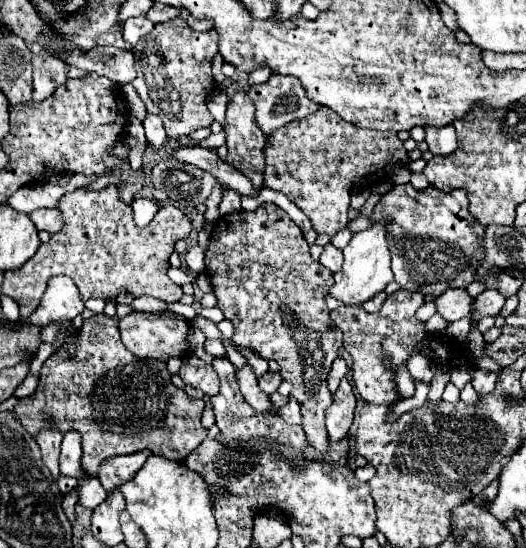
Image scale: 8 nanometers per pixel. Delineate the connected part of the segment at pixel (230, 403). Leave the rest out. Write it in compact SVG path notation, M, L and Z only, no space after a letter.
M214 358L212 366L214 366L214 370L218 372L218 378L220 378L220 392L212 398L212 410L214 410L214 416L216 416L216 426L220 428L222 436L226 436L230 440L234 440L234 438L242 438L242 440L272 438L278 444L294 448L298 454L304 452L308 442L306 442L306 434L304 434L302 426L290 426L278 414L254 412L250 404L246 404L244 396L240 394L238 380L236 380L236 366L230 364L228 358Z

